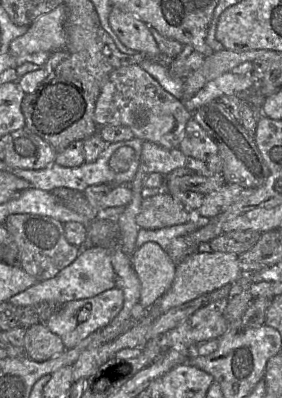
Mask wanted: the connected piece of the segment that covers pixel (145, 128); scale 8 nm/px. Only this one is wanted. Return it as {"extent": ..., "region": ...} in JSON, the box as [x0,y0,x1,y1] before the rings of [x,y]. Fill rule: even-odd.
{"extent":[94,65,192,149],"region":[[[127,65],[113,70],[96,100],[94,121],[98,127],[104,125],[123,125],[129,127],[134,137],[149,141],[167,149],[178,148],[184,137],[188,121],[192,113],[184,107],[184,102],[167,92],[149,73],[140,65]]]}

